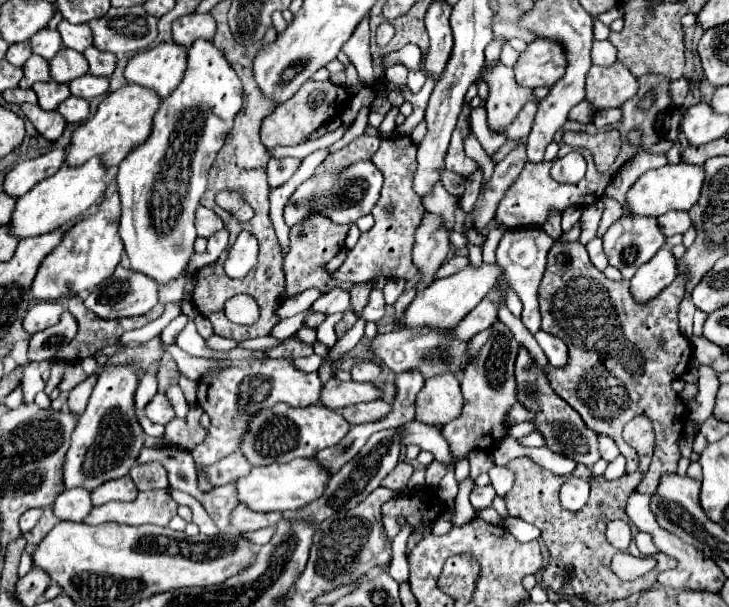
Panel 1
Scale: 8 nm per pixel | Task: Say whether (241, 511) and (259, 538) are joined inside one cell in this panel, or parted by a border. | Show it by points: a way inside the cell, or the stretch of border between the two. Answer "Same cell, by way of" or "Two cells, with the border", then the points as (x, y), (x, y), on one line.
Two cells, with the border (245, 533), (256, 532), (256, 530), (261, 530), (265, 527), (277, 525)

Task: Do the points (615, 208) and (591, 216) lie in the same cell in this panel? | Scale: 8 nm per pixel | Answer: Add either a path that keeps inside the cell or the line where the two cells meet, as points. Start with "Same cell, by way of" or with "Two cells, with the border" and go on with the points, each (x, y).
Two cells, with the border (597, 237), (598, 226), (605, 210), (605, 203), (603, 202), (602, 197)

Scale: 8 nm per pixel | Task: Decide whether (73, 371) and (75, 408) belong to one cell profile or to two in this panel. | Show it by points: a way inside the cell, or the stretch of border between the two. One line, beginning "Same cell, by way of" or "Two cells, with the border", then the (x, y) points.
Two cells, with the border (70, 393), (72, 390), (74, 390), (74, 388), (76, 388), (76, 386), (78, 386), (78, 384), (81, 384), (86, 378), (89, 378), (89, 376)

